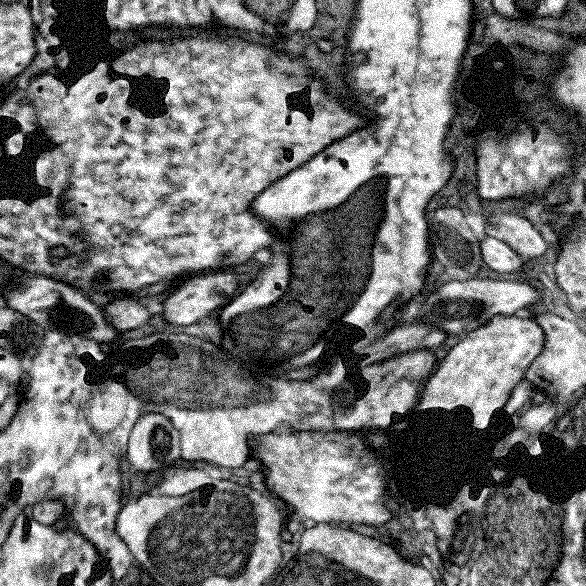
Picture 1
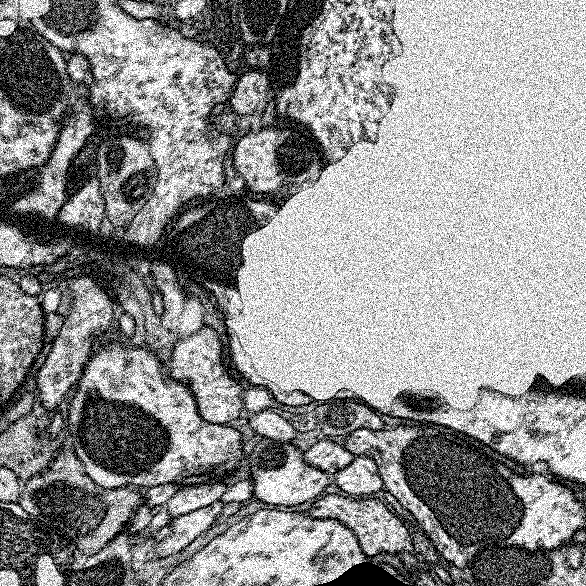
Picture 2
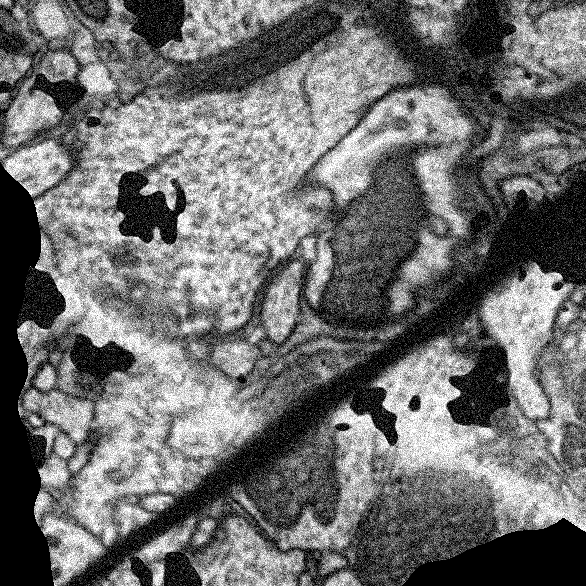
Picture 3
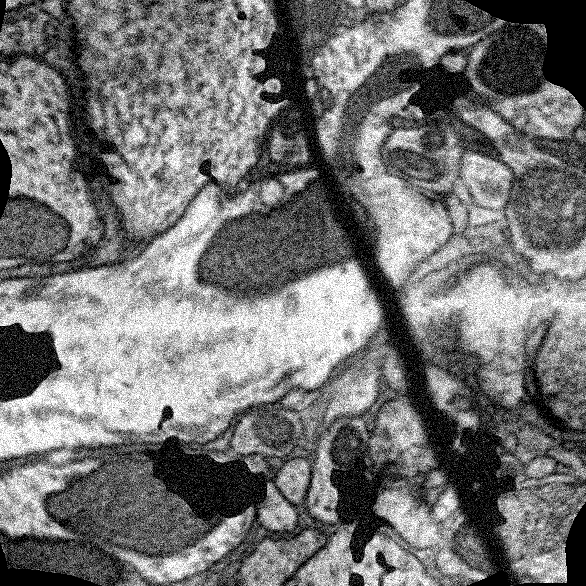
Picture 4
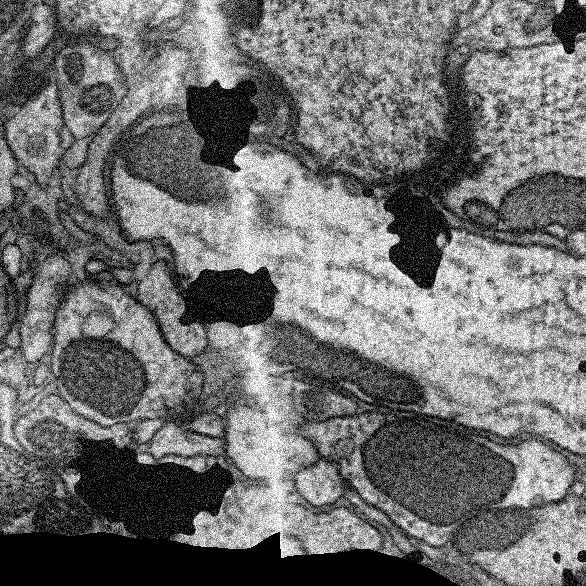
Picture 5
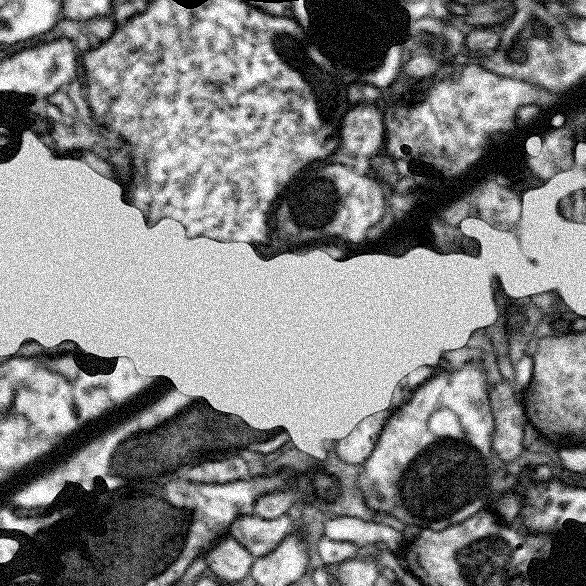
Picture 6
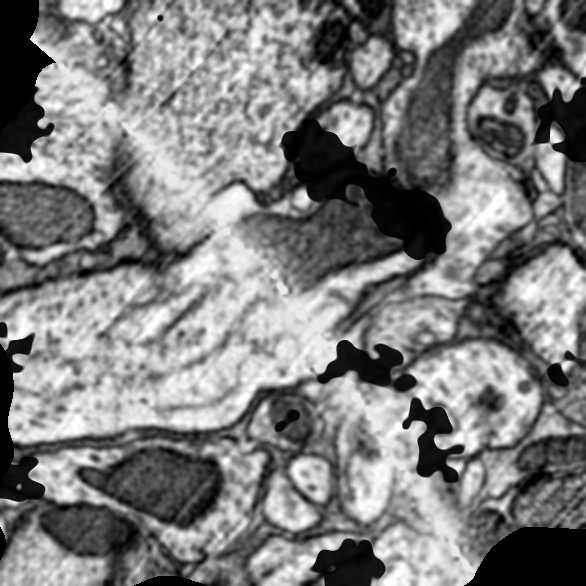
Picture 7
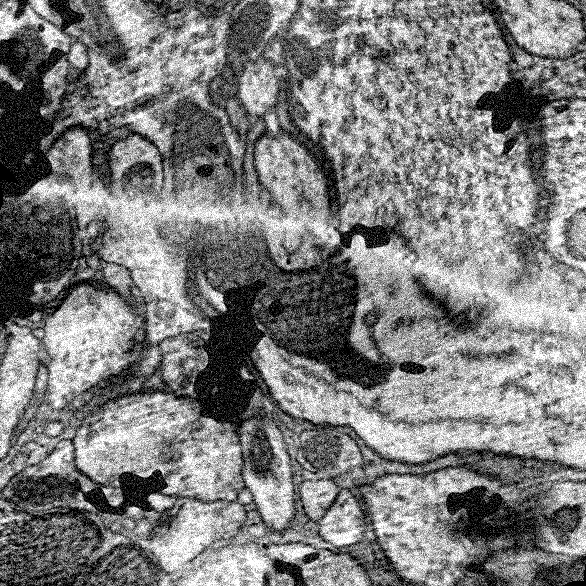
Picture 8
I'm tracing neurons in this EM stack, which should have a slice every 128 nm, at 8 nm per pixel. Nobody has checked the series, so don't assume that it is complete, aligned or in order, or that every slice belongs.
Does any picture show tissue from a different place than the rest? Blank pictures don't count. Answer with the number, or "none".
none

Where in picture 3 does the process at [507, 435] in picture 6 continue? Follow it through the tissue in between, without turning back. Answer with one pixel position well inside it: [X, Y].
[432, 395]

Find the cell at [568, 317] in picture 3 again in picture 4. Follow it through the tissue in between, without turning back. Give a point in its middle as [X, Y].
[436, 478]

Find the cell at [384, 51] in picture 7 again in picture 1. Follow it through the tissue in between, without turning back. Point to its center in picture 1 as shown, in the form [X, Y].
[126, 315]

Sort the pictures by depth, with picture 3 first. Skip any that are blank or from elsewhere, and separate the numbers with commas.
3, 1, 8, 7, 4, 2, 5, 6

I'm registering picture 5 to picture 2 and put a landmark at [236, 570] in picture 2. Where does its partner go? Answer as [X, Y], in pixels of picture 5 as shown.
[221, 529]

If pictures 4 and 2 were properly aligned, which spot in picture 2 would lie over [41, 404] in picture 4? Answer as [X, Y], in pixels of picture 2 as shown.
[551, 409]

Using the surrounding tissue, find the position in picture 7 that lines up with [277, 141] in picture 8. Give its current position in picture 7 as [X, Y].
[346, 115]

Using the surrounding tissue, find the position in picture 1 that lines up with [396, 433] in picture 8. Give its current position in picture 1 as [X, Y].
[435, 176]

